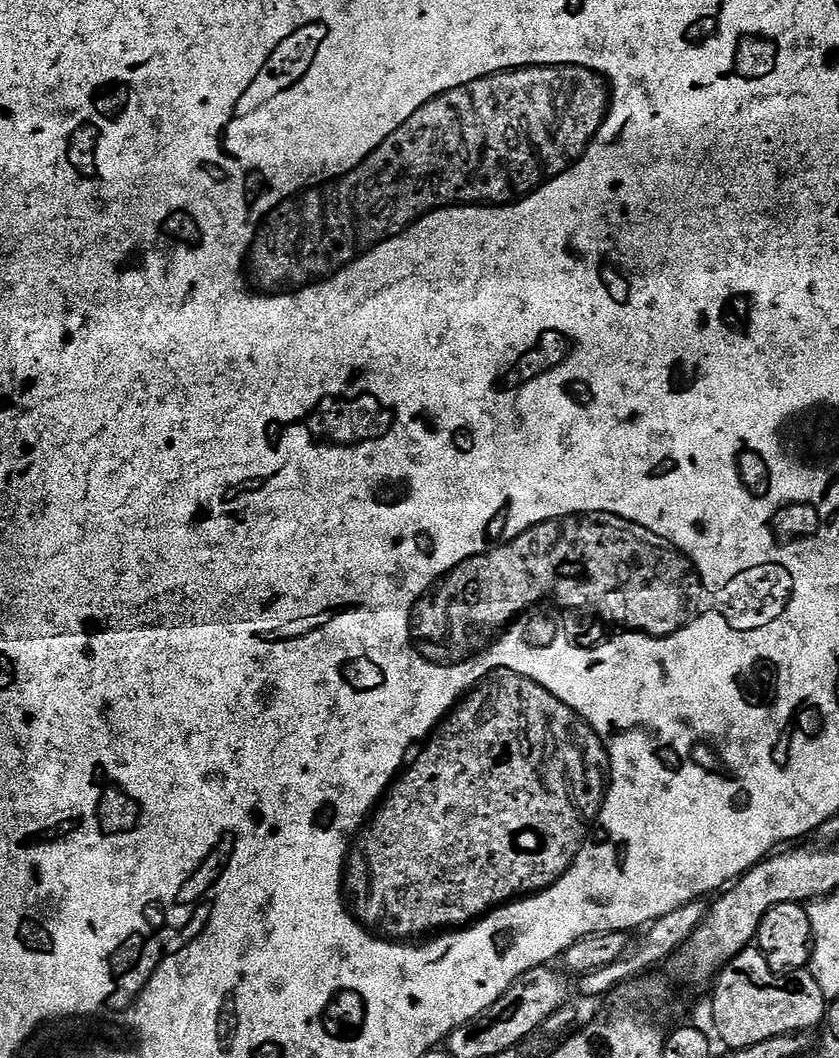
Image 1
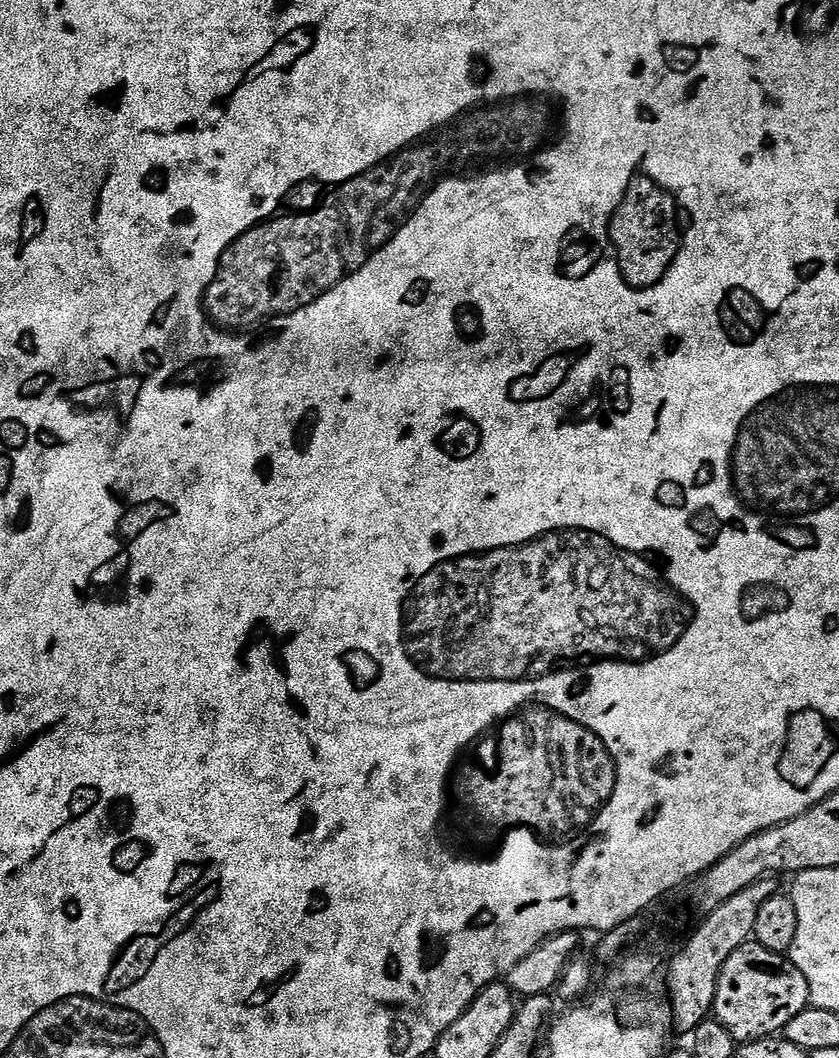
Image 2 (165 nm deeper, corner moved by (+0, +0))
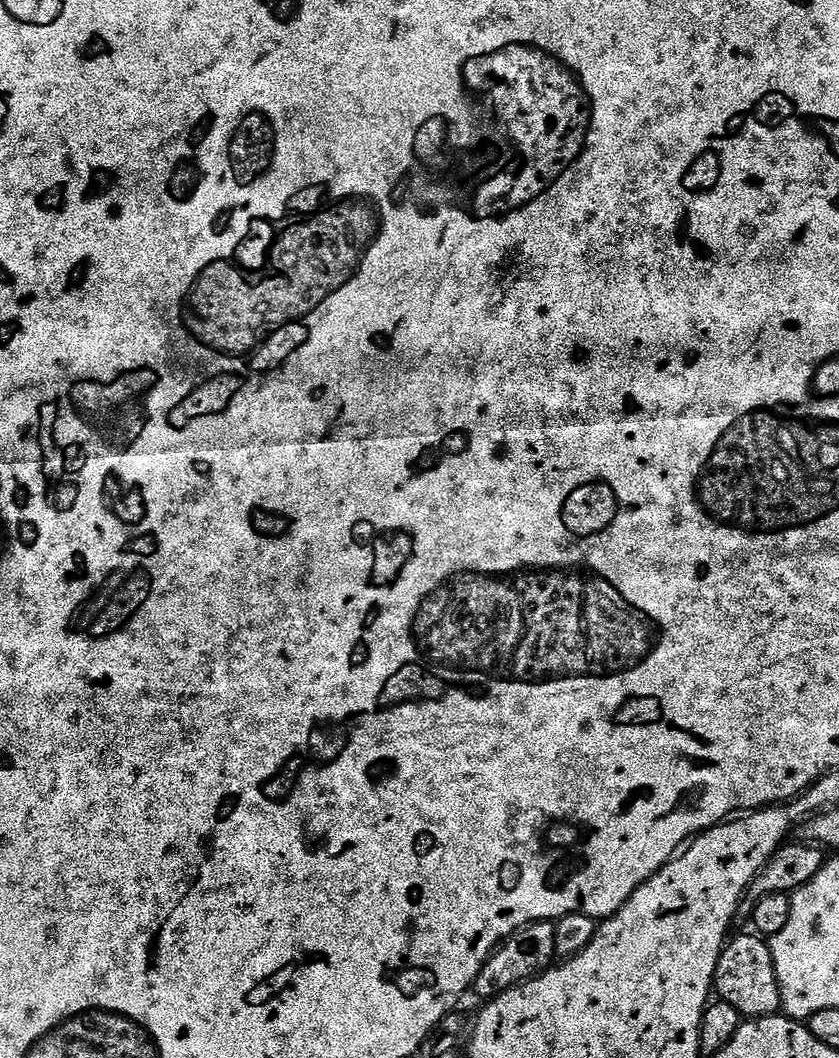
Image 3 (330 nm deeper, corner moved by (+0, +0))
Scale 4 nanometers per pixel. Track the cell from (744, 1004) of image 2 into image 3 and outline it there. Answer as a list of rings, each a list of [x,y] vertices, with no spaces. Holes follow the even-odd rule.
[[[751,935],[740,936],[737,940],[732,938],[725,943],[724,952],[716,967],[714,992],[719,999],[730,1002],[730,1006],[734,1006],[741,1017],[774,1016],[781,1011],[781,1006],[772,950],[759,935]]]

